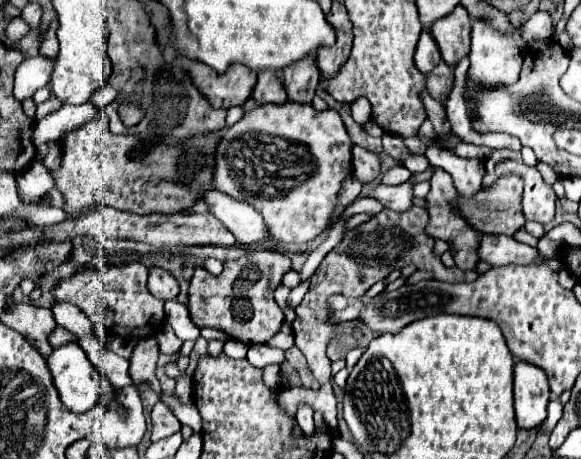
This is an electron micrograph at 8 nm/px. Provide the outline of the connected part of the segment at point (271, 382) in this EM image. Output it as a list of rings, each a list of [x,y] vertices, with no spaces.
[[[268,365],[263,370],[263,380],[267,387],[276,389],[280,378],[280,365]]]

